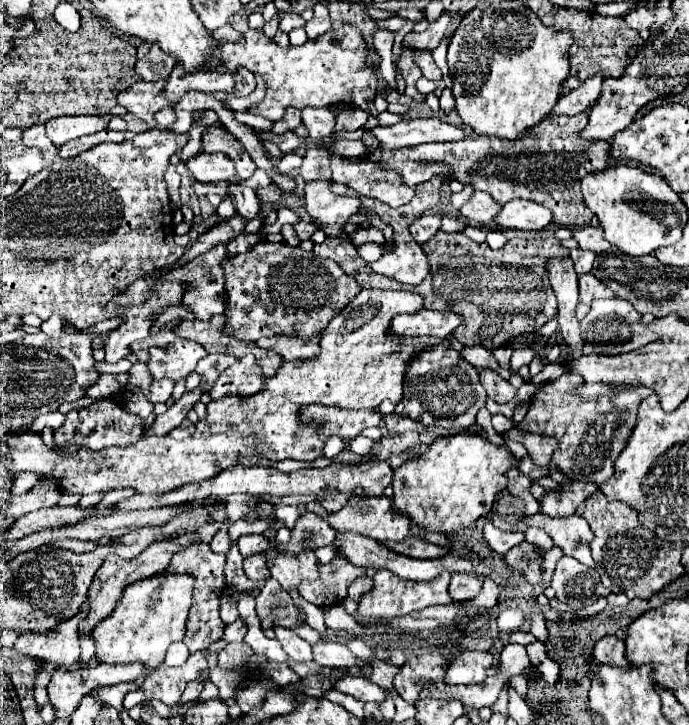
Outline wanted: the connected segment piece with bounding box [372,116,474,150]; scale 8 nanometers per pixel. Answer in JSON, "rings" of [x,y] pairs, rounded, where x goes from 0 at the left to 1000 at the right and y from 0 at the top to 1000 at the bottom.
{"rings":[[[633,160],[578,168],[563,177],[543,177],[540,185],[552,193],[554,204],[583,204],[583,201],[607,201],[612,196],[650,196],[650,193],[673,193],[688,182],[671,174],[656,174]]]}

